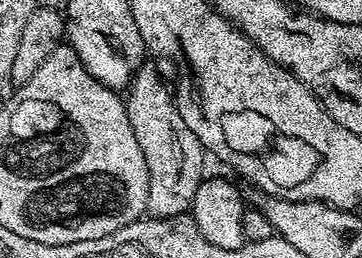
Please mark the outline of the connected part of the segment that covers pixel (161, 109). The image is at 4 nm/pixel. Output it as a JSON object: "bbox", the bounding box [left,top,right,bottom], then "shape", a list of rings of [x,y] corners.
{"bbox":[124,63,204,218],"shape":[[[144,63],[135,71],[124,100],[128,123],[132,123],[136,143],[140,143],[148,167],[146,213],[151,218],[168,218],[191,212],[196,187],[204,180],[204,150],[200,139],[188,129],[182,118],[182,109],[174,106],[174,97],[162,82],[156,66]]]}

